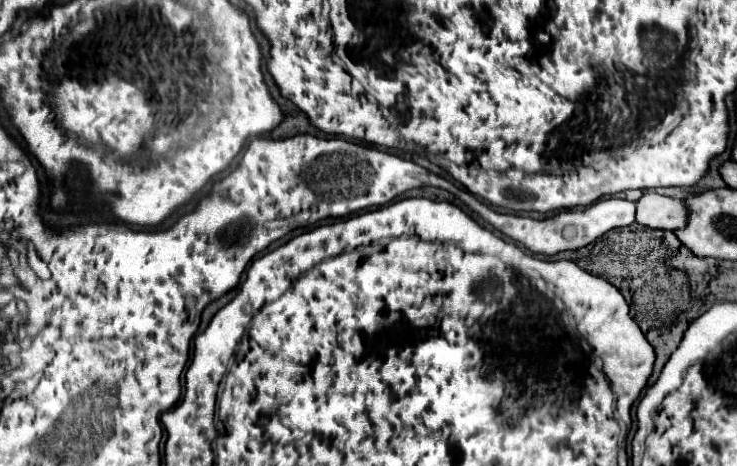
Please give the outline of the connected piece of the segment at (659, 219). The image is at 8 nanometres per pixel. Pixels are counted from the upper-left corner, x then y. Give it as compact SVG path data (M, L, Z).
M645 193L637 201L637 223L651 229L683 229L689 219L685 201L663 197L657 193Z

